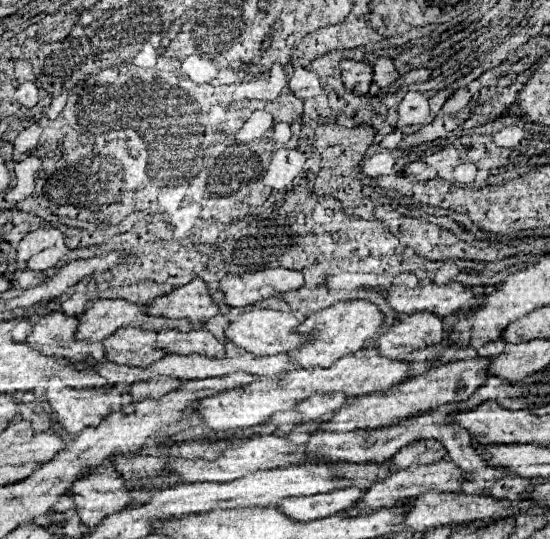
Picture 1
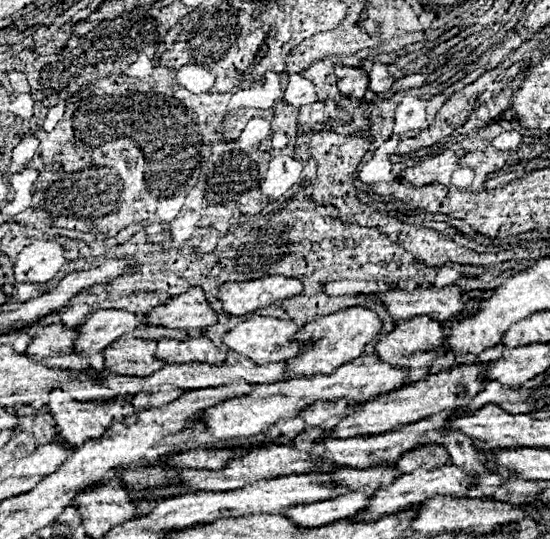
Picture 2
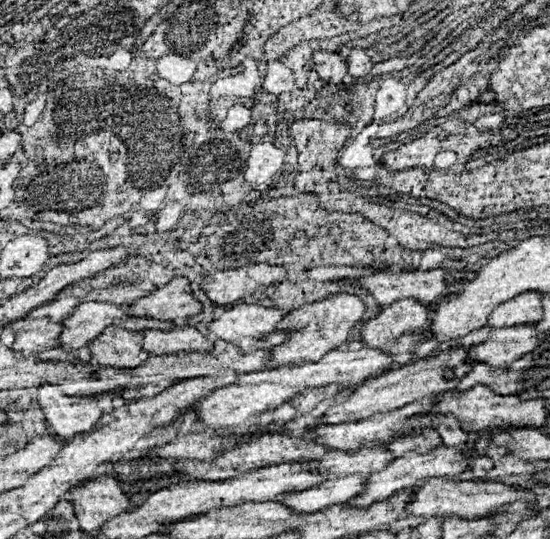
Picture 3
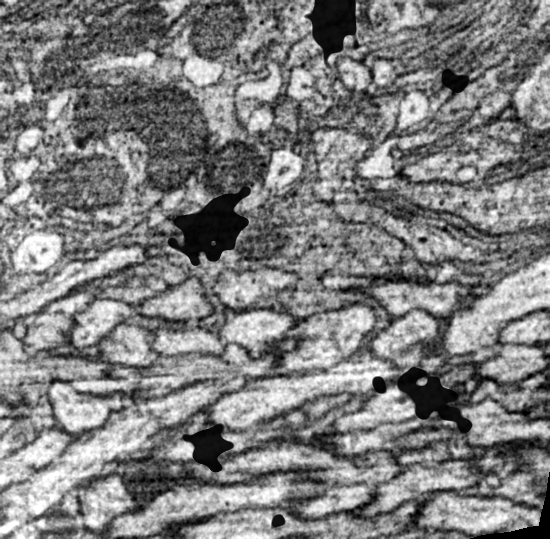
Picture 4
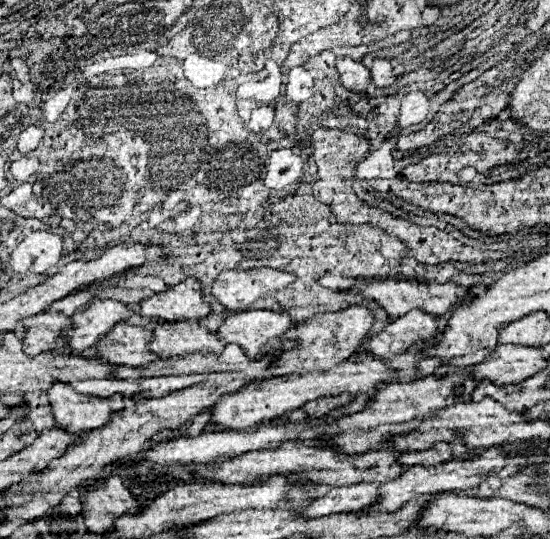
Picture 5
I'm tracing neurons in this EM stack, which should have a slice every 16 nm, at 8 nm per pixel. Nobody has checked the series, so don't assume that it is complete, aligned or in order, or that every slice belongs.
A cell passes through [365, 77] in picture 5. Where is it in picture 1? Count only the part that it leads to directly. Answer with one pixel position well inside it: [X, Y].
[357, 76]

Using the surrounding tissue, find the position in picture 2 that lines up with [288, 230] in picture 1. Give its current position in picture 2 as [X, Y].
[287, 237]

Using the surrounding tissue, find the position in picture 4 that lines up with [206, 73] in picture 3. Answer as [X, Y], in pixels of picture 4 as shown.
[231, 76]

